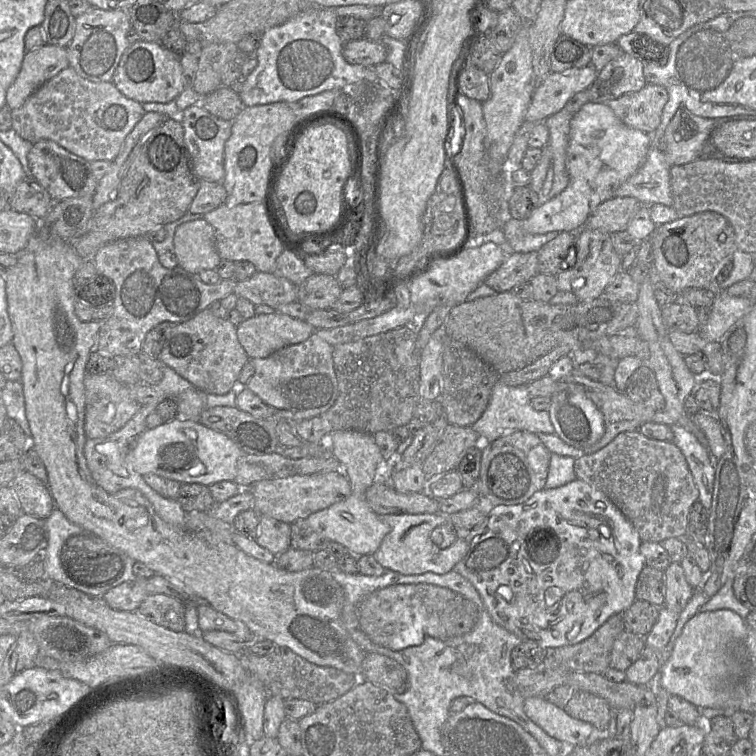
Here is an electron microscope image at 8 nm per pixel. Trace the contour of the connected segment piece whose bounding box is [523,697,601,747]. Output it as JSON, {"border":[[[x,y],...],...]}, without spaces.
{"border":[[[544,697],[524,699],[526,715],[550,737],[574,747],[588,741],[595,741],[601,734],[587,722],[570,717],[562,708],[555,706]]]}

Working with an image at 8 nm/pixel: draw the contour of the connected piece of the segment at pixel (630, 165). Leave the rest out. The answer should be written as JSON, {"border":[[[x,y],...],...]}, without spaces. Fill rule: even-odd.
{"border":[[[588,102],[584,104],[570,121],[566,158],[569,184],[560,194],[537,207],[531,212],[529,218],[523,220],[525,231],[531,234],[545,234],[552,231],[579,231],[591,212],[601,203],[615,197],[617,188],[643,165],[650,143],[651,134],[625,125],[606,103]]]}

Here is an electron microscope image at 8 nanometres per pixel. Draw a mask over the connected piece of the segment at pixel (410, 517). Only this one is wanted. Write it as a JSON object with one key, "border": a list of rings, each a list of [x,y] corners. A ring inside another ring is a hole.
{"border":[[[424,513],[424,514],[392,514],[380,516],[385,519],[385,522],[390,526],[390,532],[384,537],[378,550],[373,554],[376,561],[386,570],[394,571],[404,575],[419,575],[426,572],[437,574],[446,574],[453,570],[454,566],[466,555],[468,551],[467,542],[463,538],[457,538],[454,543],[445,548],[440,549],[434,544],[431,538],[433,530],[445,525],[449,522],[453,525],[450,519],[451,514],[442,513]]]}

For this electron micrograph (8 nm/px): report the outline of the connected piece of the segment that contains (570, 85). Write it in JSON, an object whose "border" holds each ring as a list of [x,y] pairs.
{"border":[[[590,65],[562,73],[550,73],[544,81],[538,83],[525,121],[545,122],[562,110],[571,97],[593,85],[597,77],[598,72]]]}

